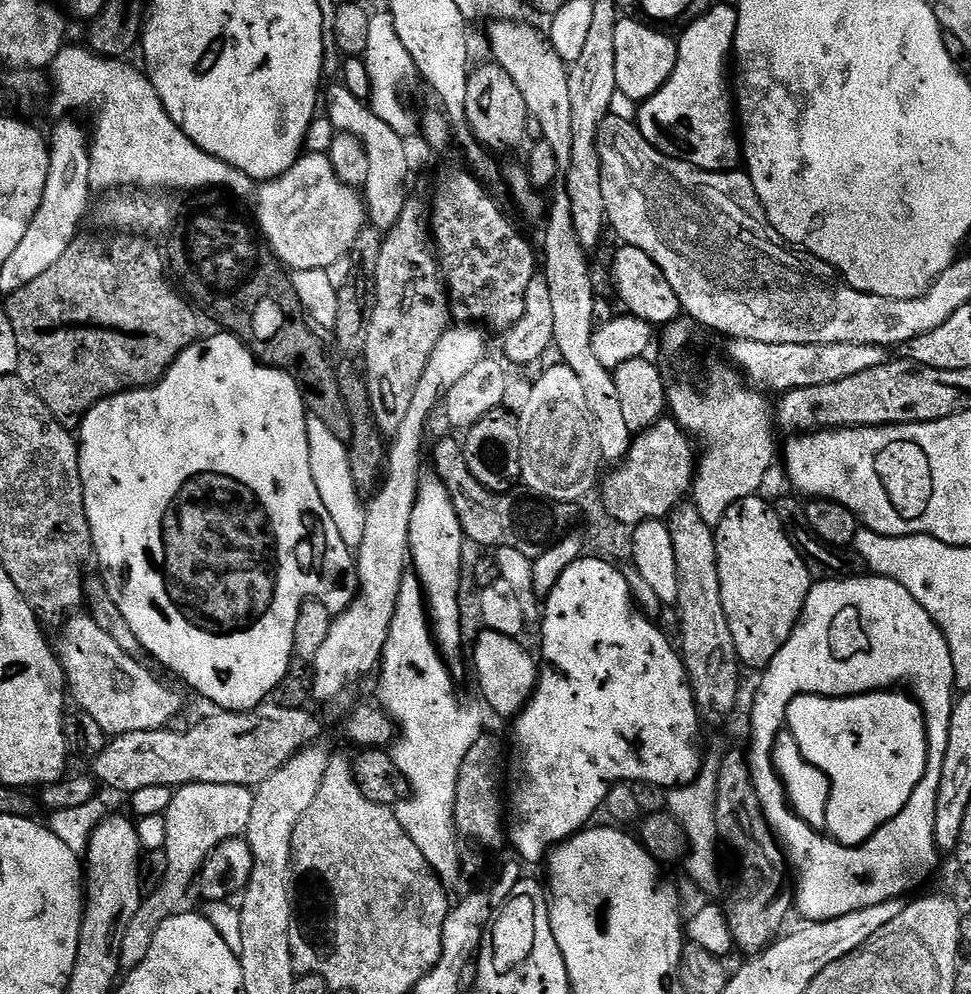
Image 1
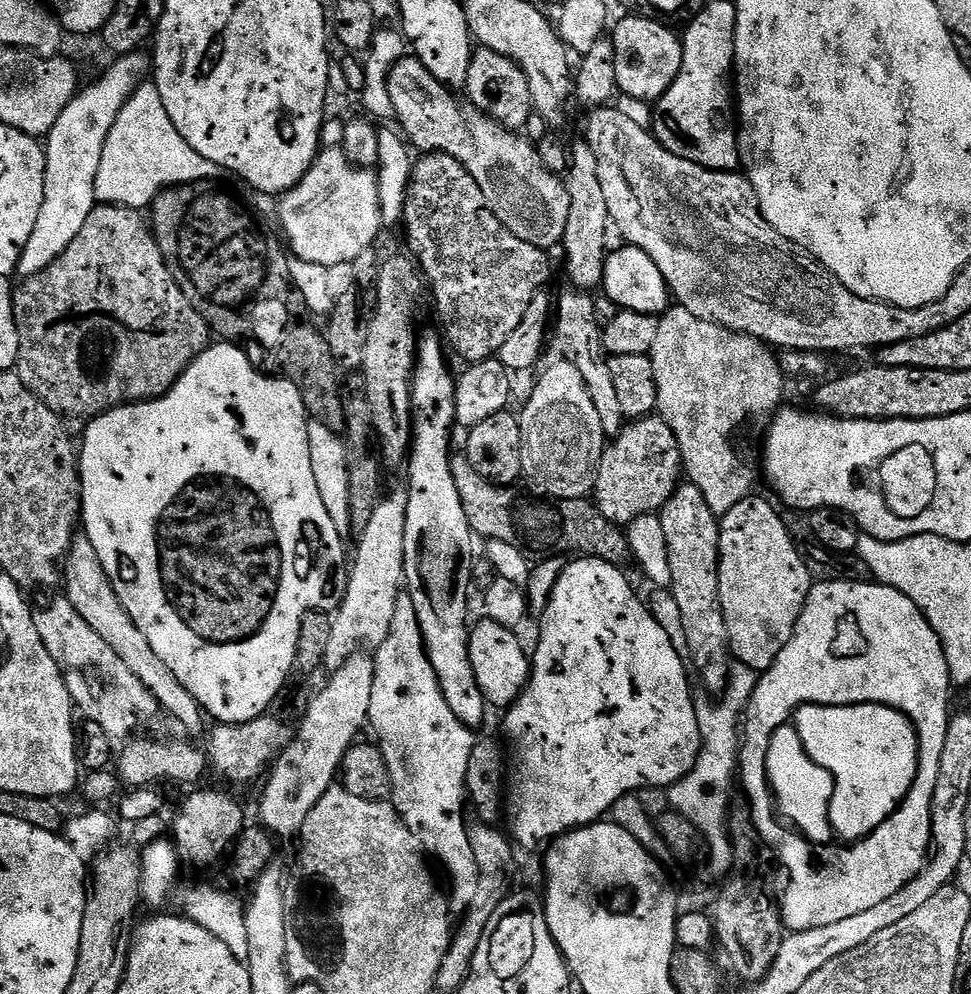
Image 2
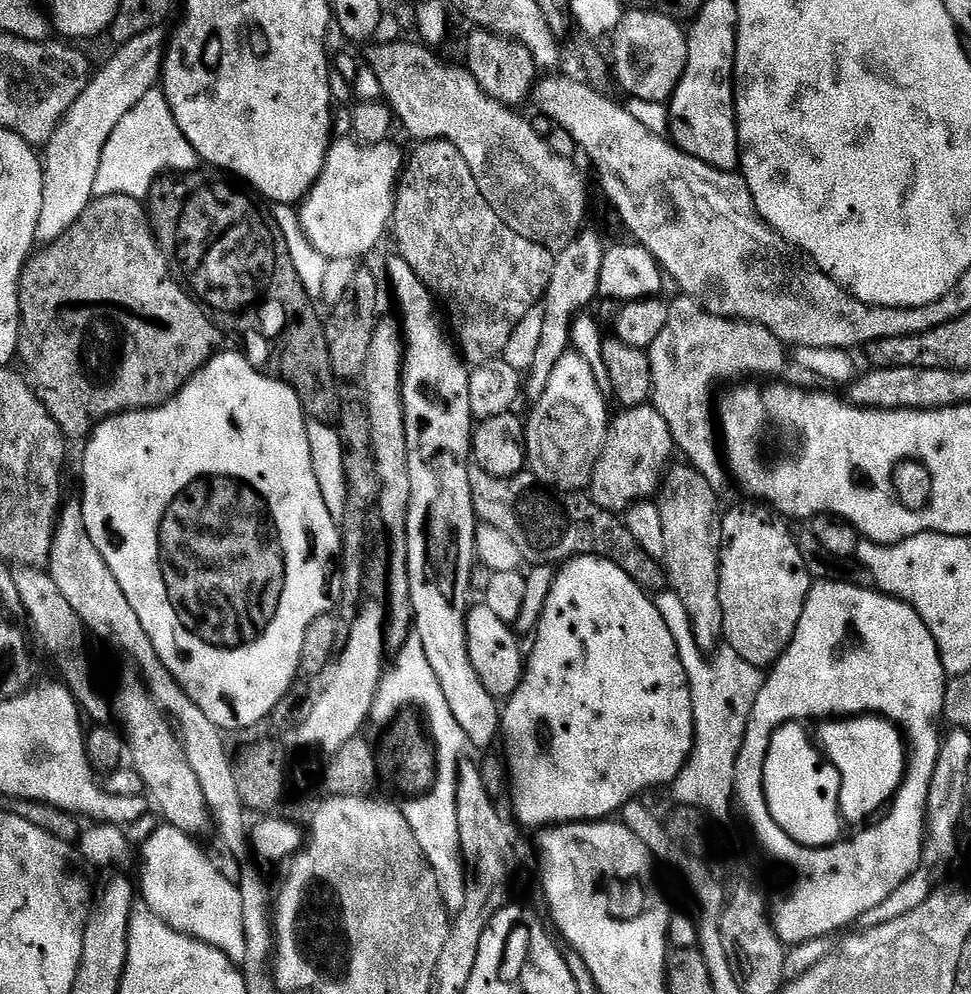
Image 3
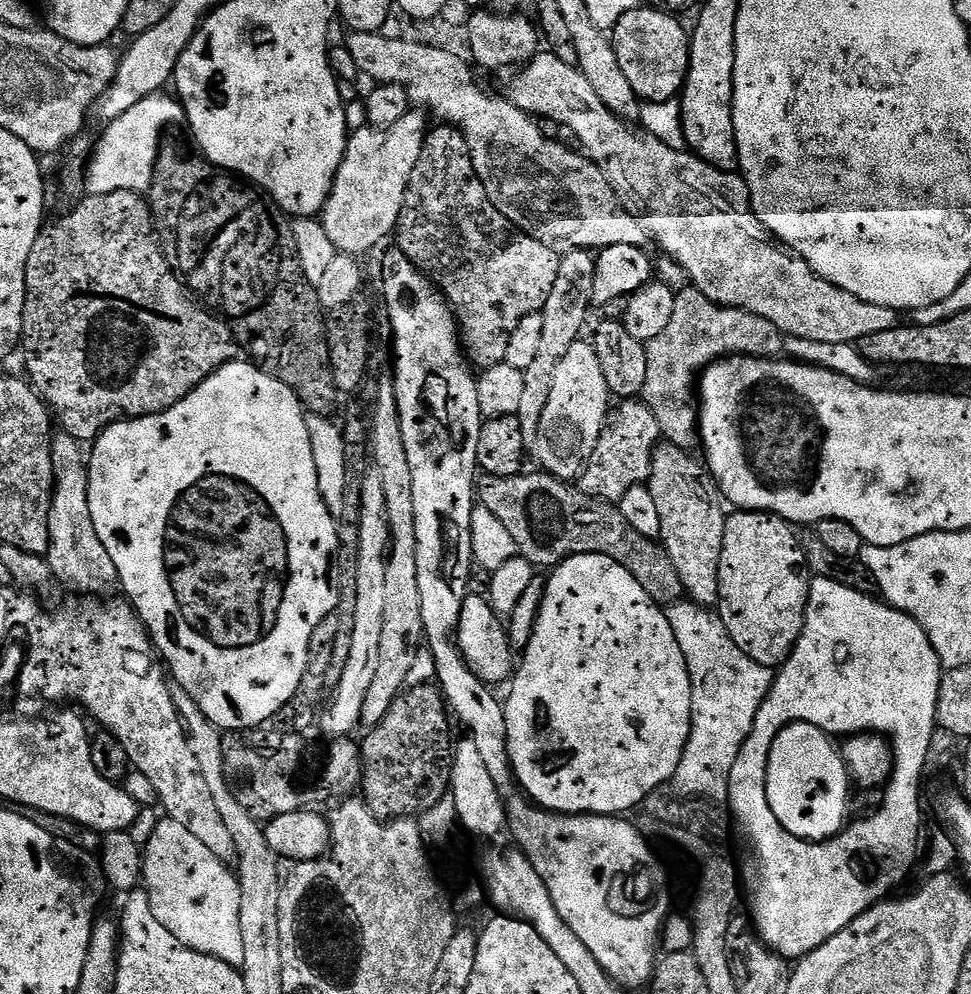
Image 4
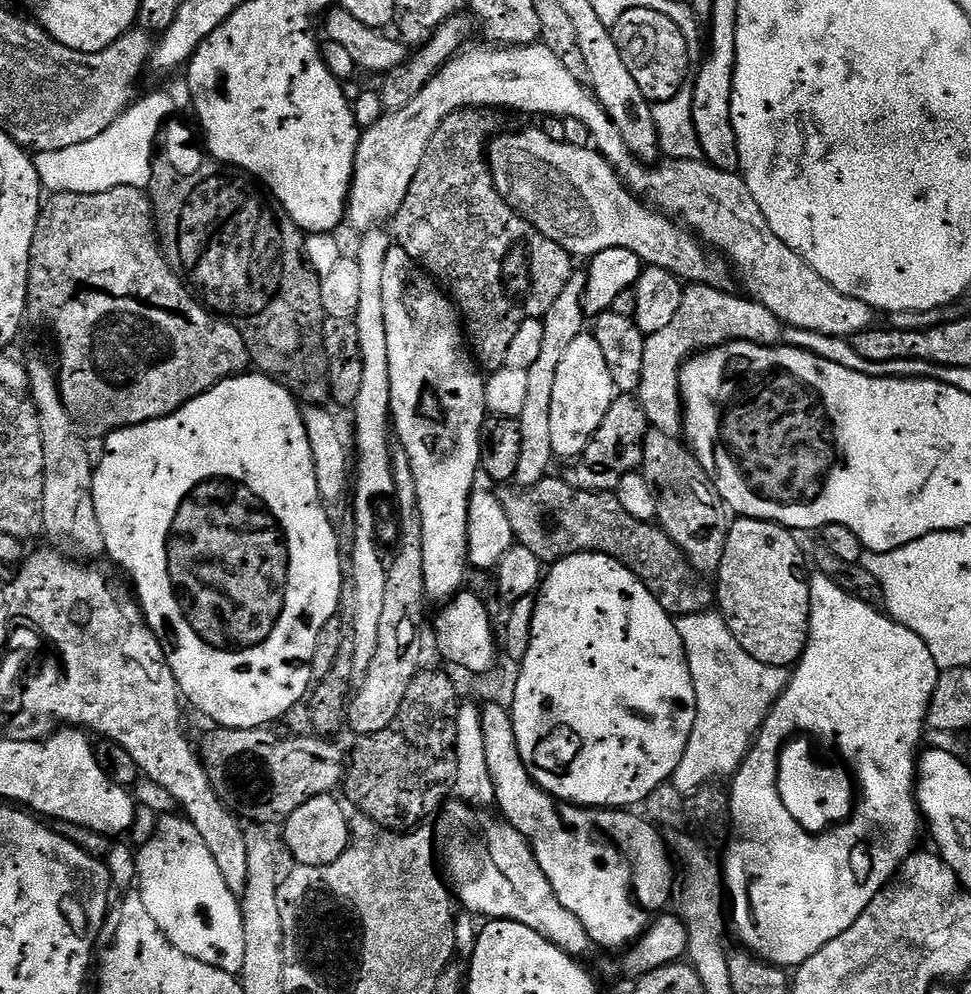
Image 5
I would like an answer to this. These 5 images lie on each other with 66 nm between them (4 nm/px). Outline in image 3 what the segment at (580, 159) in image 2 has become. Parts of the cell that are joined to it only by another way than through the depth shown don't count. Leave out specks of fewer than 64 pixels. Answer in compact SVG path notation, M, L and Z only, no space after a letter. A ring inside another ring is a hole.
M581 231L565 248L555 253L550 274L550 286L542 301L546 318L542 325L538 351L534 357L534 366L526 374L526 396L535 402L542 398L550 374L557 366L558 360L570 350L572 341L572 324L576 317L585 311L588 303L600 296L600 279L602 278L602 258L606 243L596 232Z

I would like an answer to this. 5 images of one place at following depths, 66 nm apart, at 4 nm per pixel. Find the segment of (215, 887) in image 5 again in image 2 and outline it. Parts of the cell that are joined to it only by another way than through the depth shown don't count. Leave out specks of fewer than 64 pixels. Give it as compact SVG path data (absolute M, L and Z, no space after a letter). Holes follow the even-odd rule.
M171 839L156 840L148 849L143 849L140 858L140 899L152 908L160 908L164 900L172 896L173 909L179 910L188 920L198 922L202 930L210 930L218 942L223 942L226 950L234 958L247 961L249 939L246 938L245 905L240 904L228 892L211 888L208 884L196 884L193 888L180 888L180 864L176 861L178 849Z

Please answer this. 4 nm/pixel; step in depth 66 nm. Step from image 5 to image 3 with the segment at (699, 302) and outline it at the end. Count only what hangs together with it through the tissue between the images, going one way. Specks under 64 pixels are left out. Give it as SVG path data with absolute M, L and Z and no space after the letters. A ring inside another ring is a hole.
M677 295L676 301L668 304L668 317L662 334L654 338L654 342L646 350L650 370L652 371L652 407L662 414L666 426L670 426L672 443L675 451L680 452L683 459L718 494L723 493L723 488L730 484L730 473L726 467L726 461L718 447L718 424L714 419L714 396L712 391L719 384L727 385L729 382L740 382L745 378L776 378L786 364L786 345L777 336L770 334L766 326L758 326L745 320L727 320L721 316L710 314L698 303L691 300L689 296Z

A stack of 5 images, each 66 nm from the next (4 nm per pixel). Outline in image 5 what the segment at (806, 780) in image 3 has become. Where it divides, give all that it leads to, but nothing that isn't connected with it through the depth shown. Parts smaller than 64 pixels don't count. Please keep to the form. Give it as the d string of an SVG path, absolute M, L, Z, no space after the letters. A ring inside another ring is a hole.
M796 736L781 748L777 762L777 789L781 803L796 824L815 834L828 831L851 815L854 784L842 771L812 758L810 743L807 737Z

